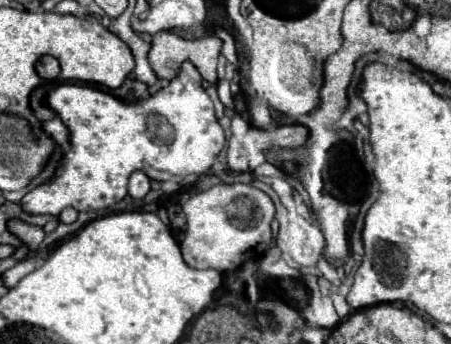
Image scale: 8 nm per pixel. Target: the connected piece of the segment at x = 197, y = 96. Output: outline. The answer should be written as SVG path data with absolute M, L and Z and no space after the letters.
M183 62L179 74L159 92L151 94L145 100L123 104L113 94L87 86L87 84L69 84L63 82L47 94L47 104L69 128L71 148L65 152L55 176L45 184L33 188L23 200L21 208L29 214L49 214L59 216L63 208L73 207L79 212L103 210L127 196L127 180L131 172L143 170L151 180L169 180L169 174L185 178L187 174L205 174L215 156L225 146L225 134L221 124L215 118L213 102L203 90L203 78L191 62Z

